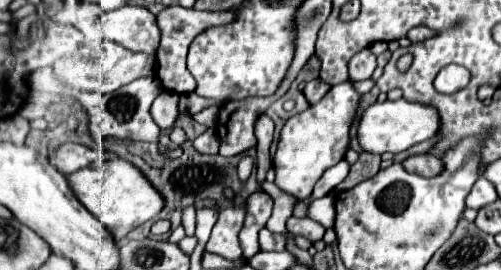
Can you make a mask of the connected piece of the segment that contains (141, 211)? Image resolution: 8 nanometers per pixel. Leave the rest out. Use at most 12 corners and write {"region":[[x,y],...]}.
{"region":[[121,158],[67,180],[115,242],[163,208],[159,192]]}

